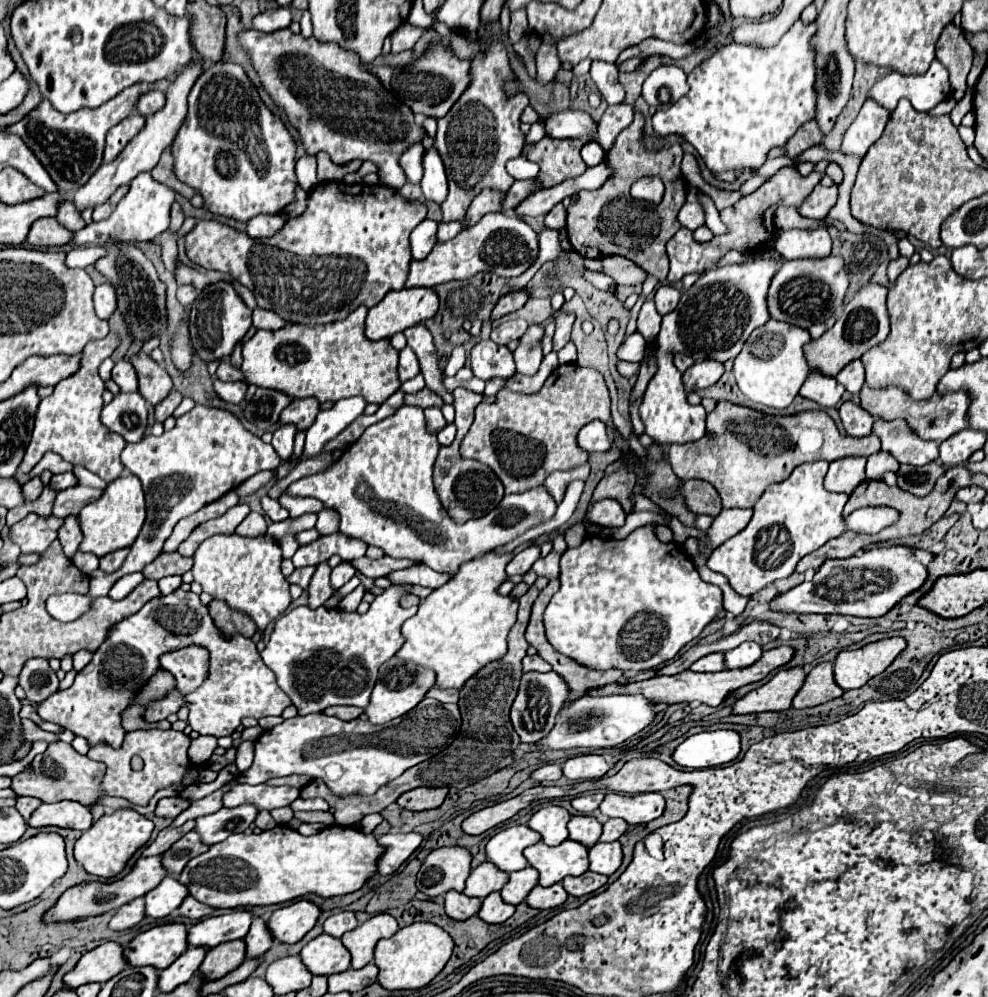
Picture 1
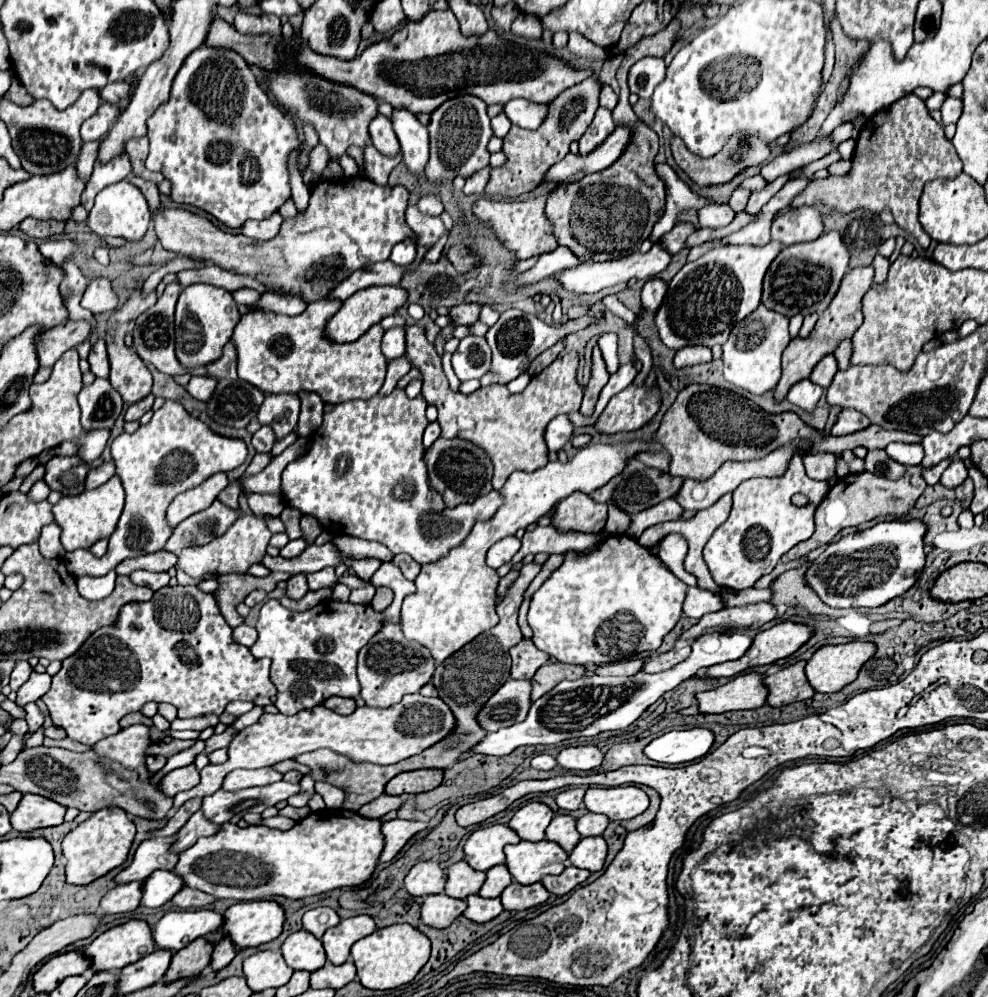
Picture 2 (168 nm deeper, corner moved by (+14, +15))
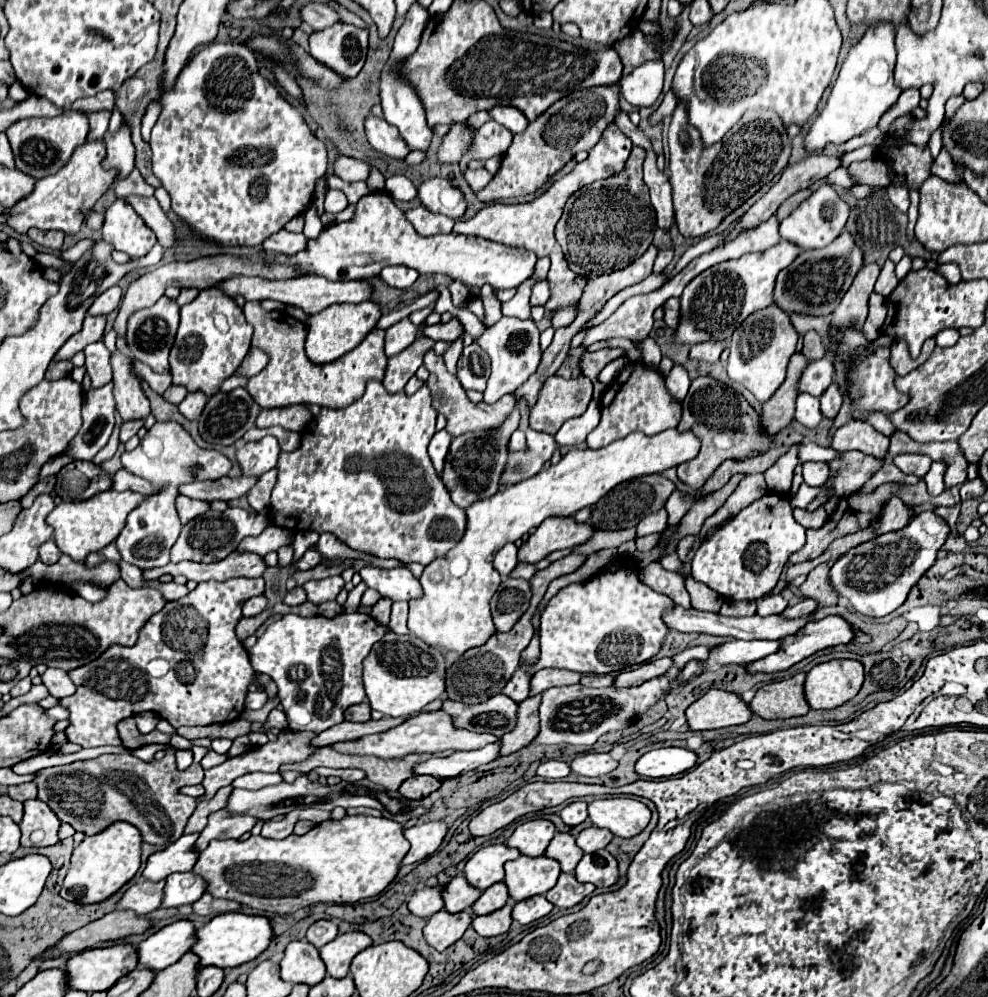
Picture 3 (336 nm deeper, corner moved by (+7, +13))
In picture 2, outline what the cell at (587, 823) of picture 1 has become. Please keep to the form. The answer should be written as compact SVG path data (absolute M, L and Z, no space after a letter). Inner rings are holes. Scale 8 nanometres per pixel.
M556 814L546 828L546 838L558 842L566 852L572 852L582 836L576 832L576 818L570 814Z

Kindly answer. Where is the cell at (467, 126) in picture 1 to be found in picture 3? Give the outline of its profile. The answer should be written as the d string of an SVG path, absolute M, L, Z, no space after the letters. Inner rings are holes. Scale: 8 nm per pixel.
M453 124L449 134L443 138L443 144L439 148L439 160L441 162L459 162L463 152L473 140L473 130L469 130L465 124Z

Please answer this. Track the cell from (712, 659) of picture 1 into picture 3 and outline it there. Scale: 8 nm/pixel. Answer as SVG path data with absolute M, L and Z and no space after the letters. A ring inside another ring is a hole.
M659 658L659 660L649 660L633 670L625 670L625 672L619 672L613 680L613 686L641 686L643 682L651 680L651 678L657 678L661 674L665 674L669 668L671 668L671 658Z

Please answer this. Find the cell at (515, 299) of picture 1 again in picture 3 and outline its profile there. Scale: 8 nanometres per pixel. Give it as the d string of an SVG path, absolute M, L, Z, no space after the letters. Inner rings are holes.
M451 320L447 324L435 324L435 326L425 326L423 336L431 338L431 340L445 340L445 342L453 342L463 334L463 326L459 320Z

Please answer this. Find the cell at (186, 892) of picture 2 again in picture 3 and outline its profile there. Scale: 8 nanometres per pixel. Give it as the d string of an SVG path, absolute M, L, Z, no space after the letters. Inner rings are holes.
M203 894L195 904L193 904L193 912L199 916L217 916L223 912L239 912L241 904L233 902L233 900L217 900L211 898L211 894Z

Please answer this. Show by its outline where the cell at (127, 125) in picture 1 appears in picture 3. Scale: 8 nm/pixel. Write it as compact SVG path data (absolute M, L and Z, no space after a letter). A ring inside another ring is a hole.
M93 112L89 114L89 136L87 140L101 140L103 134L107 132L107 126L109 126L109 112Z

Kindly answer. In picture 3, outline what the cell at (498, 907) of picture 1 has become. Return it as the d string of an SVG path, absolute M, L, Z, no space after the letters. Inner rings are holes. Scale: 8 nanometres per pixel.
M505 904L501 910L493 912L493 914L487 914L487 916L477 916L473 920L473 928L479 936L483 938L491 938L491 936L499 936L499 934L505 934L513 922L511 918L511 910L513 906L511 904Z

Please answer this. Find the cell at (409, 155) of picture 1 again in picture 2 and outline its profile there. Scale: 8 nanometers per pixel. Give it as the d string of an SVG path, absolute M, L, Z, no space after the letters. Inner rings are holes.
M378 114L376 120L372 120L370 136L372 136L372 144L380 154L390 158L400 154L400 144L396 144L396 132L392 132L392 122L386 116Z

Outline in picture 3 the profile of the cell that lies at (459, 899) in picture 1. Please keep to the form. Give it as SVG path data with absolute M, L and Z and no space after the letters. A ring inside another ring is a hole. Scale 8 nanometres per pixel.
M441 910L427 920L427 926L423 928L423 936L429 946L433 946L437 952L443 952L463 936L469 924L471 924L469 912L449 914L447 910Z

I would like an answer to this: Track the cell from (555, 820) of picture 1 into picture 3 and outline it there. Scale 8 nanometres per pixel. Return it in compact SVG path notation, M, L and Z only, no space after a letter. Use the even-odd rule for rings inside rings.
M537 818L525 824L519 824L511 834L511 838L507 840L507 846L517 848L523 856L537 858L545 854L553 836L555 836L555 826L549 820Z

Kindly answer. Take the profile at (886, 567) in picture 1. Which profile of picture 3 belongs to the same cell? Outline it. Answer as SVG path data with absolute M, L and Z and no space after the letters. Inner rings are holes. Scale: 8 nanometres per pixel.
M921 512L905 528L881 534L841 556L831 568L831 584L841 596L849 598L855 612L865 616L887 616L907 600L915 582L935 564L935 556L949 532L951 528L941 516L935 512Z

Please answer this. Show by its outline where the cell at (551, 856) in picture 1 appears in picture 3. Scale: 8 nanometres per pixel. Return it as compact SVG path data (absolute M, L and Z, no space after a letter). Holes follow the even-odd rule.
M519 856L517 860L507 862L503 882L507 884L509 898L513 902L521 902L551 890L557 884L559 874L559 864L547 856Z

